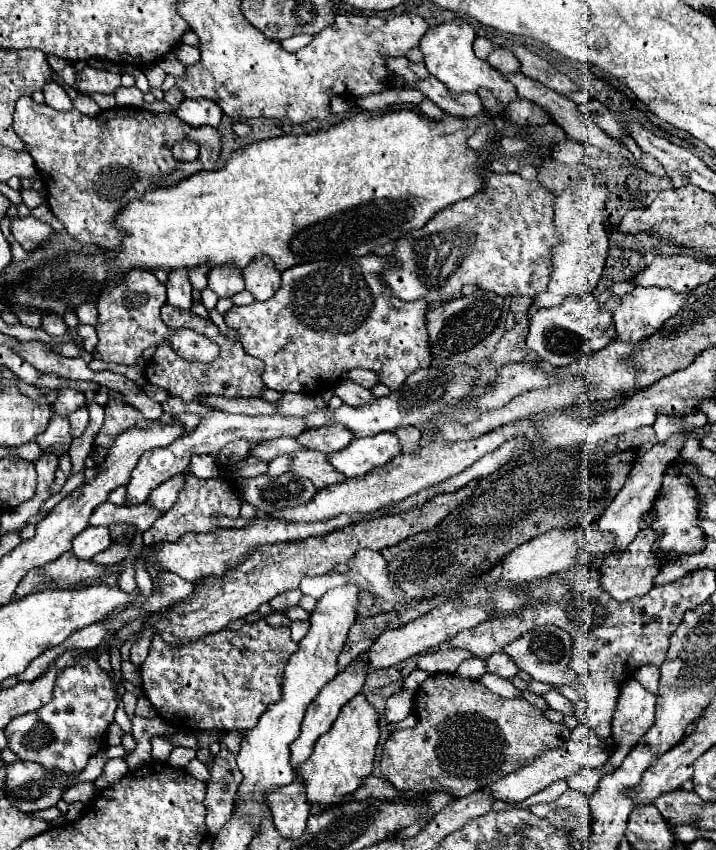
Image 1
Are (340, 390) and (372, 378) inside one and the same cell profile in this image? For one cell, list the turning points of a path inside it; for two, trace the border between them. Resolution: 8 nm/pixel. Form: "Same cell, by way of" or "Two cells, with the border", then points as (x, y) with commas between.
Two cells, with the border (342, 379), (355, 381), (356, 383), (359, 383), (360, 385), (363, 385), (364, 387), (367, 387), (368, 389), (372, 390)

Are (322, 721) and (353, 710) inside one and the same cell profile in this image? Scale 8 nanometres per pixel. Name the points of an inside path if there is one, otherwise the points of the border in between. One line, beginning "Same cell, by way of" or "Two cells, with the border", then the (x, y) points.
Two cells, with the border (295, 768), (312, 755), (316, 741), (324, 733), (330, 731), (332, 725), (337, 721), (342, 707), (352, 697), (361, 692)

